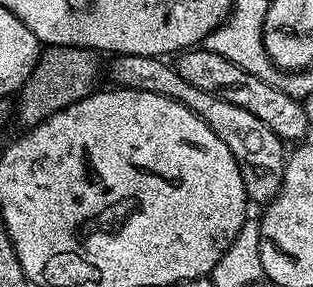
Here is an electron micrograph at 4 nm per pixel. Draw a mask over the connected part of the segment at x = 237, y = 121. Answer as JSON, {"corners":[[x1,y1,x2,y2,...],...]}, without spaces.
{"corners":[[123,53,115,56,111,61,114,62,111,65,109,62,108,77,110,73,111,79,114,80,111,82,115,86,136,91,152,91,156,95,176,99,184,103,188,111,200,115,200,119,204,119,204,123,208,123,208,127,212,127,212,131,216,131,216,135,224,139,224,143,228,143,242,172,247,198,253,204,255,201,258,207,270,204,282,186,288,149,282,138,274,134,272,127,268,127,268,123,260,123,260,119,256,119,252,111,244,107,236,107,236,103,228,103,208,91,200,91,200,87,192,87,192,83,188,83,188,79,184,79,184,75,180,75,171,62,169,65,169,60]]}

